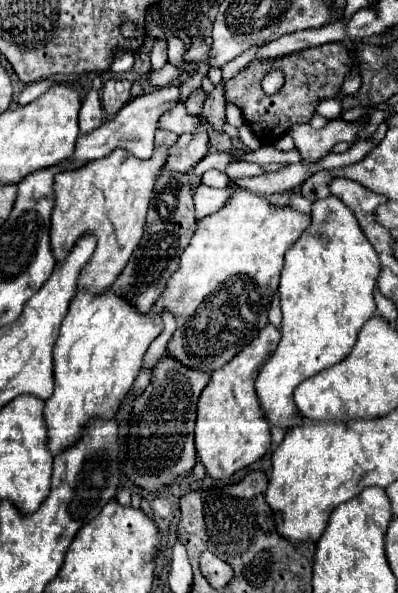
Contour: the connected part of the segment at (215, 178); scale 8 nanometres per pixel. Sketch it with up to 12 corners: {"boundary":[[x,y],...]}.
{"boundary":[[208,170],[202,182],[210,188],[226,188],[230,178],[220,170]]}

